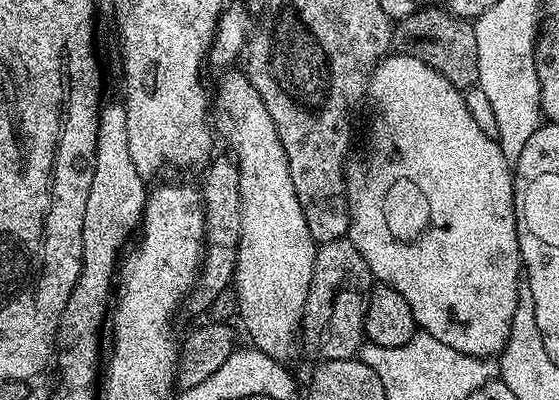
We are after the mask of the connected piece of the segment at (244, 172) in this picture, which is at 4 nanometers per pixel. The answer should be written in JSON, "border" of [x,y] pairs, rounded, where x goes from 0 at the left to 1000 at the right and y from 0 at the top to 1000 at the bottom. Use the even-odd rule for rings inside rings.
{"border":[[[435,175],[404,190],[395,203],[386,238],[383,228],[383,328],[392,345],[395,338],[408,355],[408,368],[417,380],[408,378],[419,390],[419,405],[429,428],[433,573],[419,690],[426,798],[436,805],[436,818],[451,845],[449,865],[456,875],[508,903],[521,883],[522,855],[528,853],[544,803],[547,743],[555,733],[569,610],[547,565],[540,513],[533,513],[533,493],[526,483],[526,453],[519,453],[519,413],[504,373],[497,323],[490,303],[483,303],[483,283],[476,283],[476,263],[462,223],[454,223],[454,213]]]}

